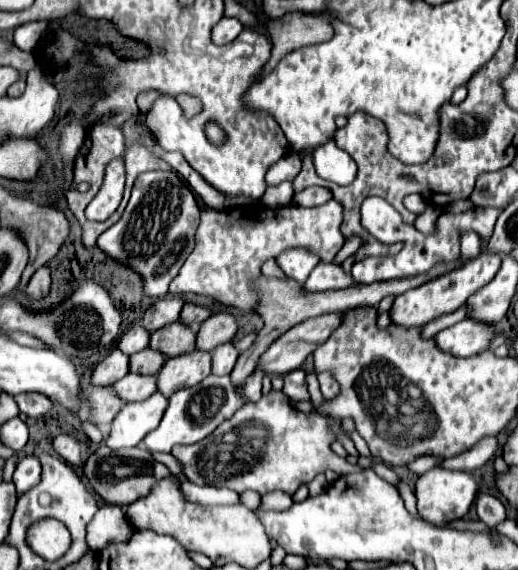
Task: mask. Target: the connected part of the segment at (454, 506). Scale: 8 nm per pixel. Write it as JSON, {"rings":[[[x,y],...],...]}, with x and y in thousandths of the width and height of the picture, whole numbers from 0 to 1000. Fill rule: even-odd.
{"rings":[[[840,819],[840,823],[824,826],[824,830],[817,830],[805,840],[805,851],[801,851],[801,872],[805,872],[809,904],[820,914],[840,918],[840,921],[898,907],[905,889],[909,889],[909,882],[917,879],[917,868],[921,868],[921,847],[913,840],[913,833],[902,830],[902,826],[867,826],[867,823]]]}

